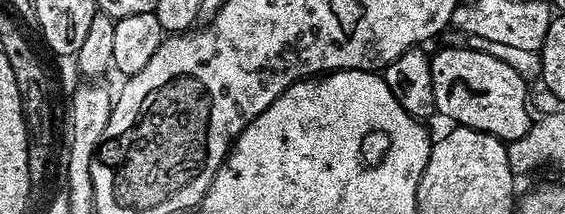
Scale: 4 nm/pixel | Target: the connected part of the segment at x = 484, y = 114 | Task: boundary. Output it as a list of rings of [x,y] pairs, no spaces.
[[[467,47],[461,49],[440,49],[431,54],[432,82],[434,83],[434,103],[439,116],[449,117],[457,126],[465,125],[483,133],[489,133],[505,143],[522,139],[533,123],[534,113],[528,110],[529,82],[509,64],[482,51]]]

